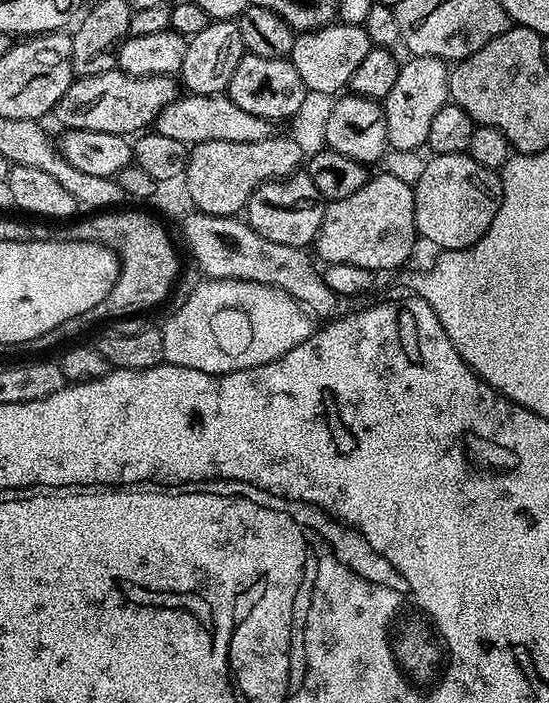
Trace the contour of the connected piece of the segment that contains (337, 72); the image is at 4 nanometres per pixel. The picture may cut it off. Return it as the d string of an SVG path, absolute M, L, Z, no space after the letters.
M333 22L312 32L299 33L292 47L290 59L309 93L321 92L322 95L328 96L327 98L332 98L348 88L354 70L358 70L362 58L366 58L372 47L373 44L363 26Z

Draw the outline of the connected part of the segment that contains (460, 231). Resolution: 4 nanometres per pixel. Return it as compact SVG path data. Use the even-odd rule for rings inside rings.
M462 152L428 159L432 160L425 162L412 190L417 233L437 244L440 250L468 248L483 238L486 230L490 230L490 222L494 222L494 214L498 214L502 202L499 175Z

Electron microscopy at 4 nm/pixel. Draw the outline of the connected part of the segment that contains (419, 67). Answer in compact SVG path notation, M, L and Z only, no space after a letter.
M412 56L400 66L400 73L394 82L390 94L382 102L386 114L386 134L388 143L400 152L412 152L415 148L423 149L428 143L430 121L434 114L449 103L448 73L449 65L438 58Z

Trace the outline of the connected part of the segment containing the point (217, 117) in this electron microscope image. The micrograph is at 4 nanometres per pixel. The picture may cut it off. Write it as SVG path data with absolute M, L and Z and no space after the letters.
M227 94L181 95L157 114L154 130L158 134L170 134L170 138L178 138L178 142L189 146L202 142L262 142L274 132L270 121L258 118L254 114L246 114L246 110L238 110L238 106L234 106L234 102Z

